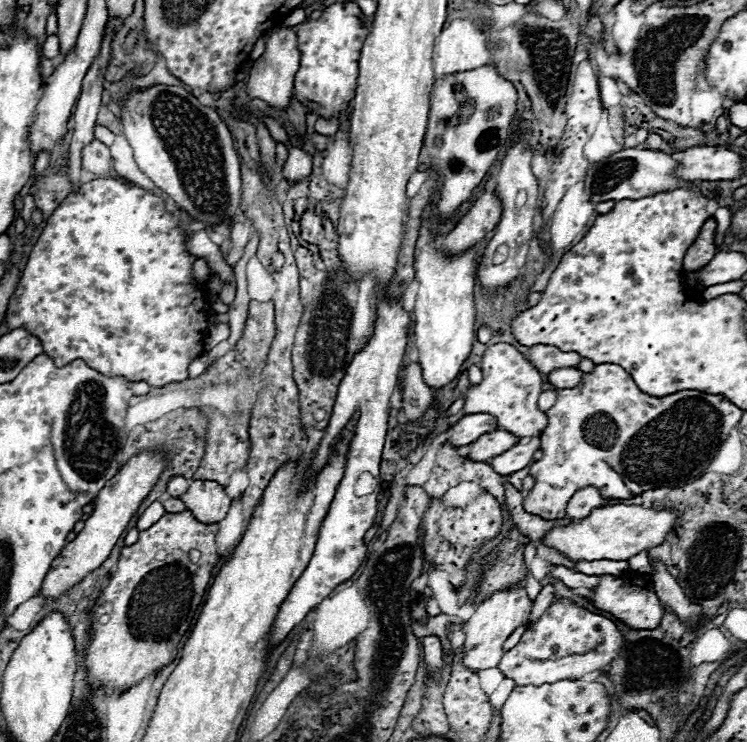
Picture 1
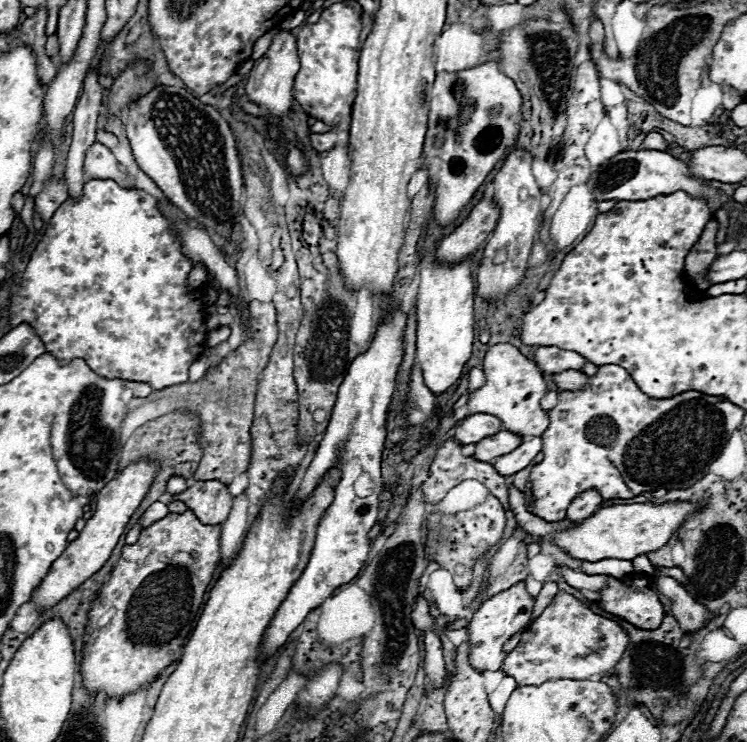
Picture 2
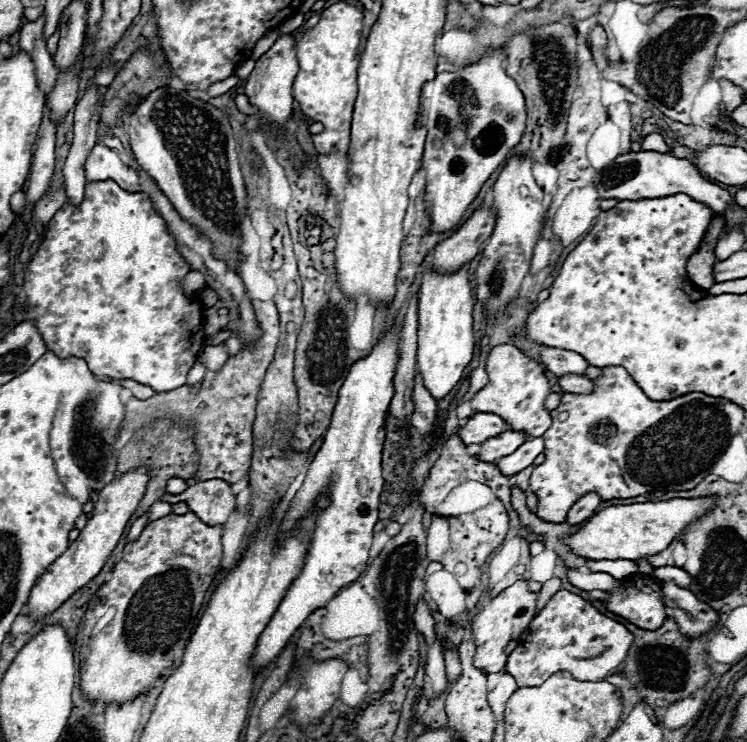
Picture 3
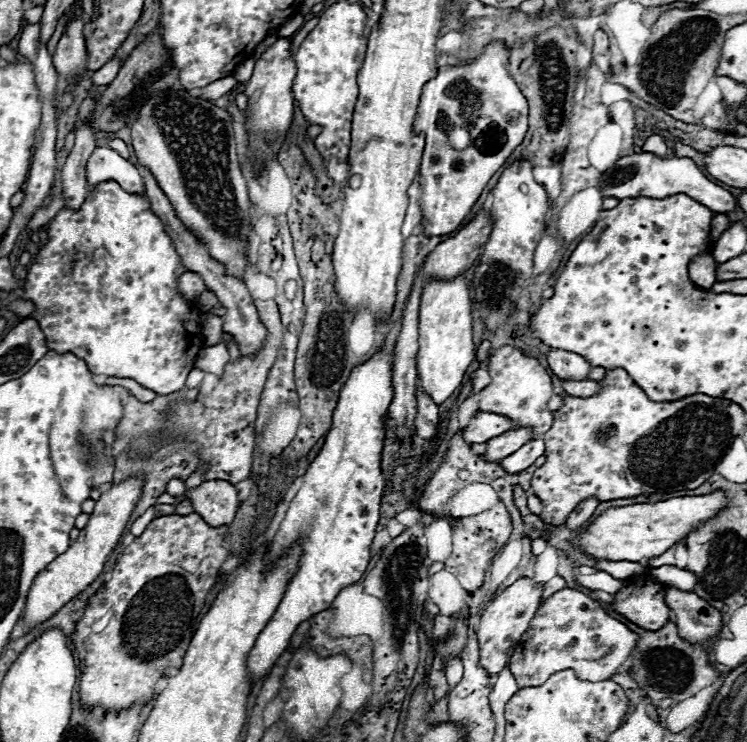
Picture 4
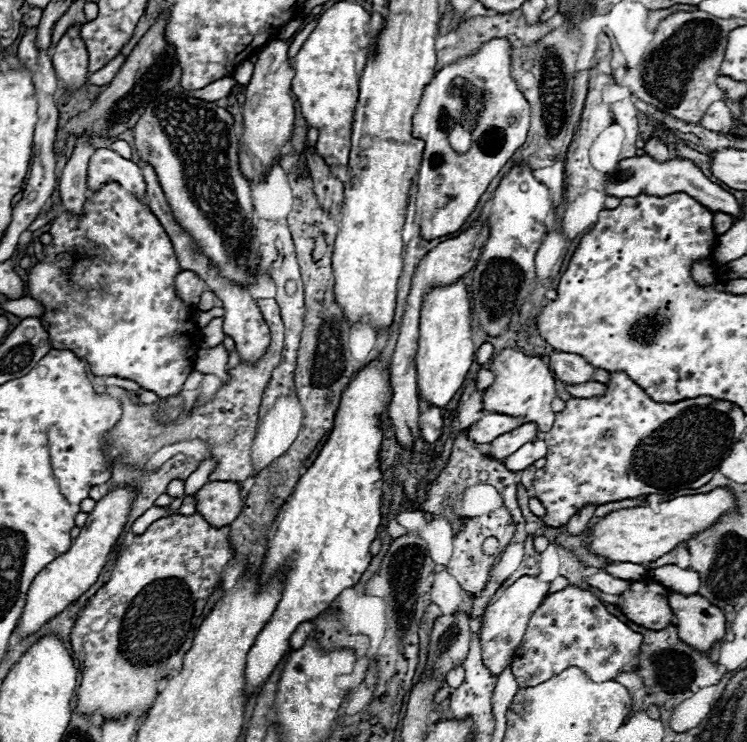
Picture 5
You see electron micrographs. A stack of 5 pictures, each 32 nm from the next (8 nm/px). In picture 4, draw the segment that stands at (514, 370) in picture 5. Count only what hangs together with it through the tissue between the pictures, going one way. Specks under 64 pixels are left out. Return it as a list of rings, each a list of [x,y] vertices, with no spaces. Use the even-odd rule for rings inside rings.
[[[500,346],[490,352],[488,372],[492,376],[492,382],[476,394],[480,412],[498,412],[500,416],[510,418],[516,428],[528,426],[532,430],[532,436],[540,436],[550,430],[554,418],[546,404],[554,392],[548,368],[542,362],[524,356],[514,346]]]

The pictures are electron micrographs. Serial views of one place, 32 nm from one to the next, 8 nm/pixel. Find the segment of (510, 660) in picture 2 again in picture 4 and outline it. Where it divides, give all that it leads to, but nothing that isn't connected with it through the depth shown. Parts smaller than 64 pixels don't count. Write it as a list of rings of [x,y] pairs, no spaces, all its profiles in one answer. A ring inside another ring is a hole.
[[[564,588],[552,594],[536,610],[536,616],[510,656],[508,668],[514,674],[518,688],[526,688],[526,684],[544,684],[554,672],[566,668],[574,670],[582,680],[602,682],[622,670],[636,642],[638,636],[622,622],[608,616],[588,594]]]

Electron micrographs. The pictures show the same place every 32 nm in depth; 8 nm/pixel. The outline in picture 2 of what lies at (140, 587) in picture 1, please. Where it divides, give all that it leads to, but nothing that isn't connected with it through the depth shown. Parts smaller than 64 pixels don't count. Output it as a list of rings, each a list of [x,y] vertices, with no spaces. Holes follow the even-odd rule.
[[[186,510],[184,514],[166,514],[162,520],[144,528],[136,544],[122,548],[122,558],[112,572],[110,584],[106,584],[102,592],[98,592],[94,608],[90,612],[90,626],[94,634],[92,638],[88,634],[88,642],[82,650],[84,686],[90,692],[104,692],[110,698],[122,698],[142,684],[154,680],[172,662],[180,660],[182,646],[196,624],[204,592],[212,580],[214,568],[220,562],[218,534],[218,524],[202,524],[190,510]],[[108,612],[112,612],[110,622],[104,626],[96,626],[98,618],[106,616]]]

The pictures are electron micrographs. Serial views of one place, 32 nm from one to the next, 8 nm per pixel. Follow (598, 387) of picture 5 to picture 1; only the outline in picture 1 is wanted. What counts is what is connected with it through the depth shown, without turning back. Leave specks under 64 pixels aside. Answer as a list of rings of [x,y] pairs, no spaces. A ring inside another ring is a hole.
[[[556,368],[546,374],[548,382],[556,388],[574,388],[574,384],[580,384],[582,372],[576,368]]]

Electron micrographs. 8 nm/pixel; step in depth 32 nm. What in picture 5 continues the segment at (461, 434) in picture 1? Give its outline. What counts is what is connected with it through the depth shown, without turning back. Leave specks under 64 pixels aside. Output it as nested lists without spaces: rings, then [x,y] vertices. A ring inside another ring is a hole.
[[[486,414],[466,430],[466,436],[468,436],[468,440],[474,440],[476,444],[488,444],[490,440],[518,428],[520,424],[522,424],[522,420],[514,420],[510,416]]]

